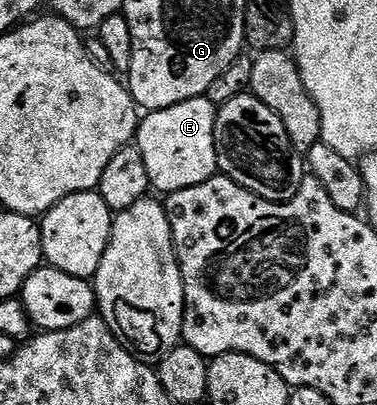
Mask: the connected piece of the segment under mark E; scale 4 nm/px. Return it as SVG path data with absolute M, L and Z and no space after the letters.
M211 99L180 101L168 109L149 112L138 124L136 145L144 153L150 186L155 192L169 193L200 185L219 174L214 126L218 116Z

